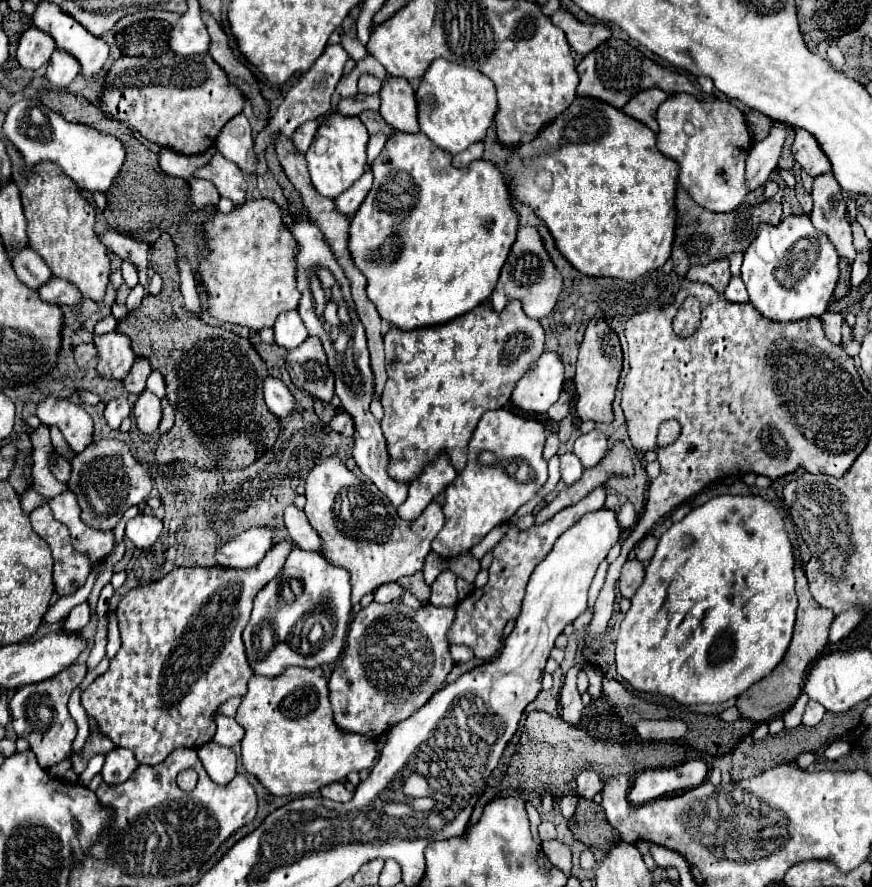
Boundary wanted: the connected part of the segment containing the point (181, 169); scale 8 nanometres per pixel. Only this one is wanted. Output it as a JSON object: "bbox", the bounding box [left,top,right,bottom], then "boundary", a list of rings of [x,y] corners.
{"bbox":[159,147,215,181],"boundary":[[[211,147],[207,153],[201,153],[201,155],[181,155],[181,153],[175,153],[173,149],[161,149],[159,151],[159,161],[161,161],[161,169],[167,173],[167,175],[173,175],[173,177],[181,177],[185,181],[189,181],[193,177],[193,173],[197,169],[201,169],[203,165],[209,163],[209,159],[215,155],[215,147]]]}

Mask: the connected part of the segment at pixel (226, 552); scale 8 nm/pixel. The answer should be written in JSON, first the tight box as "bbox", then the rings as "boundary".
{"bbox":[215,527,273,569],"boundary":[[[255,527],[239,533],[237,537],[229,539],[215,551],[215,561],[219,567],[233,567],[233,569],[247,569],[259,563],[263,555],[273,547],[273,529]]]}

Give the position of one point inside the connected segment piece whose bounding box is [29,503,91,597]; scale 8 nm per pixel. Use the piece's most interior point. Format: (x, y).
(71, 569)

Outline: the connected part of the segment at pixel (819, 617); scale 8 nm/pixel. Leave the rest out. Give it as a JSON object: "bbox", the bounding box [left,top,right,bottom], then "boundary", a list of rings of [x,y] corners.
{"bbox":[735,567,833,723],"boundary":[[[797,567],[795,569],[797,575],[797,595],[799,595],[799,607],[797,607],[797,621],[795,621],[795,633],[793,633],[793,641],[791,647],[787,649],[785,657],[781,659],[781,663],[775,667],[775,671],[771,671],[771,675],[767,675],[763,681],[751,685],[743,695],[737,697],[735,707],[741,713],[741,719],[749,719],[755,723],[761,721],[769,721],[775,715],[785,713],[795,699],[801,693],[801,683],[803,677],[809,669],[809,665],[825,651],[827,647],[827,635],[829,635],[829,625],[833,623],[833,613],[827,611],[825,607],[821,607],[809,593],[807,589],[807,579],[805,573]]]}

